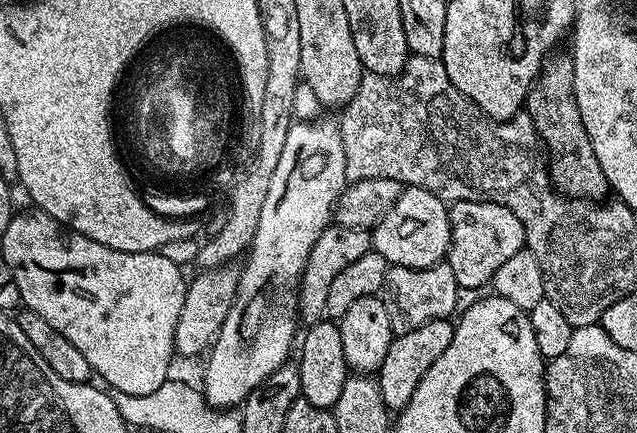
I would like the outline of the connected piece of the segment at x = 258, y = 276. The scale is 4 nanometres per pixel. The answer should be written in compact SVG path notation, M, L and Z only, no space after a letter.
M321 119L295 122L289 127L283 154L275 165L275 175L271 177L271 186L267 186L267 198L259 213L259 230L255 230L253 243L249 245L244 257L246 260L241 268L237 301L231 306L217 339L208 349L203 399L206 404L218 410L229 410L240 405L251 394L251 390L260 388L267 377L287 363L292 348L294 351L295 337L298 335L297 324L299 325L299 293L301 280L305 277L305 267L315 242L323 234L323 230L330 227L337 199L347 187L345 155L338 121Z

